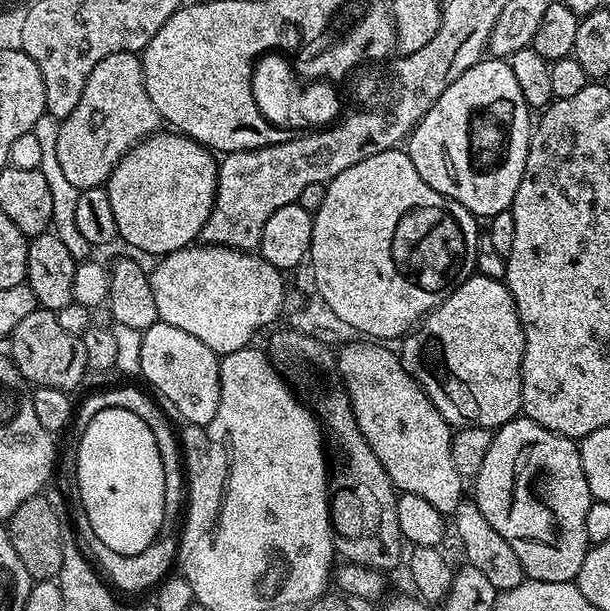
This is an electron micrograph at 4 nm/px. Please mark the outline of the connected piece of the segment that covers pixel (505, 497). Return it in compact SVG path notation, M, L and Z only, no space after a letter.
M525 417L510 419L494 431L488 457L484 457L484 465L480 465L473 480L473 500L496 533L512 545L516 557L520 557L523 572L536 581L568 583L577 580L580 565L584 565L588 550L586 518L592 500L578 449L575 440L544 429L536 421Z

